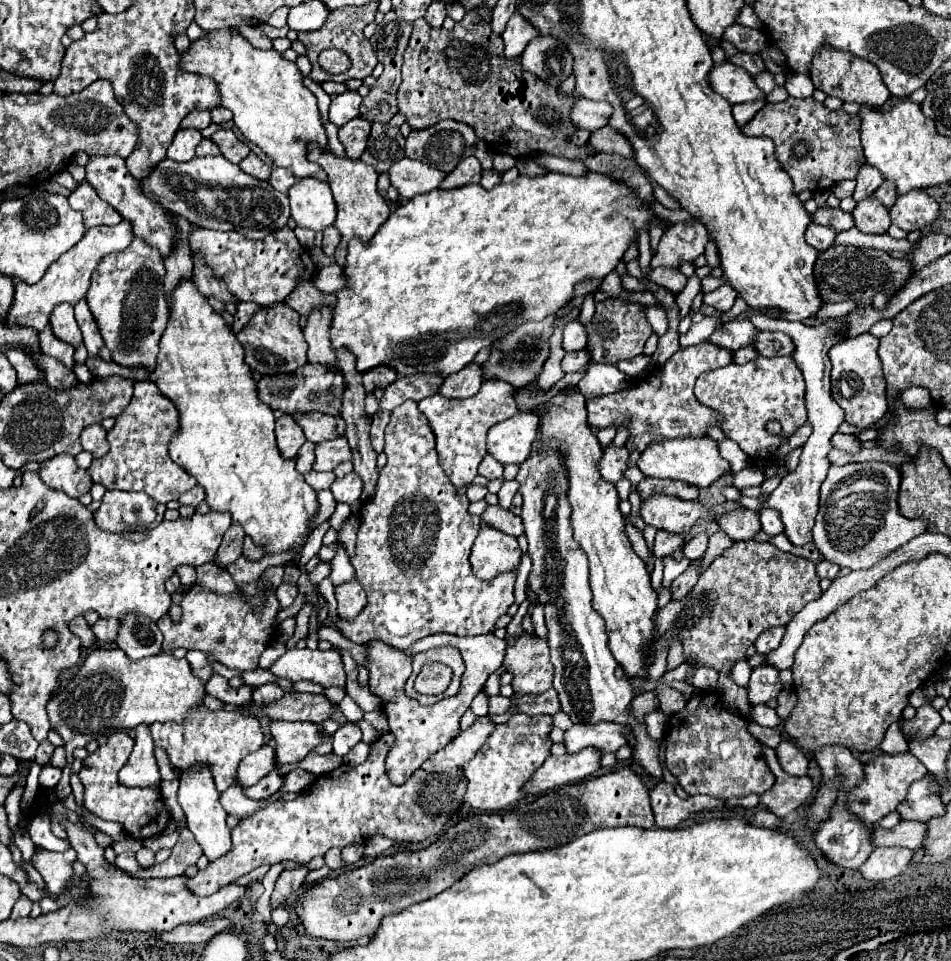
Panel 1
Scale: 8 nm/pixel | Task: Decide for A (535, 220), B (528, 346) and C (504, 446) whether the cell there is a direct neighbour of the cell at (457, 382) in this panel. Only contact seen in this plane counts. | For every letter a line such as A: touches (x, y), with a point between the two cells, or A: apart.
A: touches (458, 370)
B: touches (481, 373)
C: apart

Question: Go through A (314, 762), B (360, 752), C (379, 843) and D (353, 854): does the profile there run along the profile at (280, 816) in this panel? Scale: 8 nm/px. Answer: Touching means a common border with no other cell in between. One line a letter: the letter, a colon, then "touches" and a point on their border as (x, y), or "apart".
A: touches (330, 771)
B: touches (359, 763)
C: touches (383, 836)
D: touches (353, 843)

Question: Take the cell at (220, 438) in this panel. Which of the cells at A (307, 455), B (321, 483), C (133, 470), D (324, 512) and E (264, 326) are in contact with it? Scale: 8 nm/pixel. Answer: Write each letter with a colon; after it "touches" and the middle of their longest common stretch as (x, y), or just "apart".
A: touches (297, 469)
B: touches (308, 483)
C: touches (175, 433)
D: touches (315, 513)
E: touches (243, 353)

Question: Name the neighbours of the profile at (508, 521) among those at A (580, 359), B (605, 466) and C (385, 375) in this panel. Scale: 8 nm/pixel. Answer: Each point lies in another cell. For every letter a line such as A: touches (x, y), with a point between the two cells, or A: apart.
A: apart
B: apart
C: apart

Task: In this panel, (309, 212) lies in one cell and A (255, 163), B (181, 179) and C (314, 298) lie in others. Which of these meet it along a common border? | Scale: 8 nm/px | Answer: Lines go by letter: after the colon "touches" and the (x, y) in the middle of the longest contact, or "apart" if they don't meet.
A: apart
B: touches (289, 205)
C: apart

